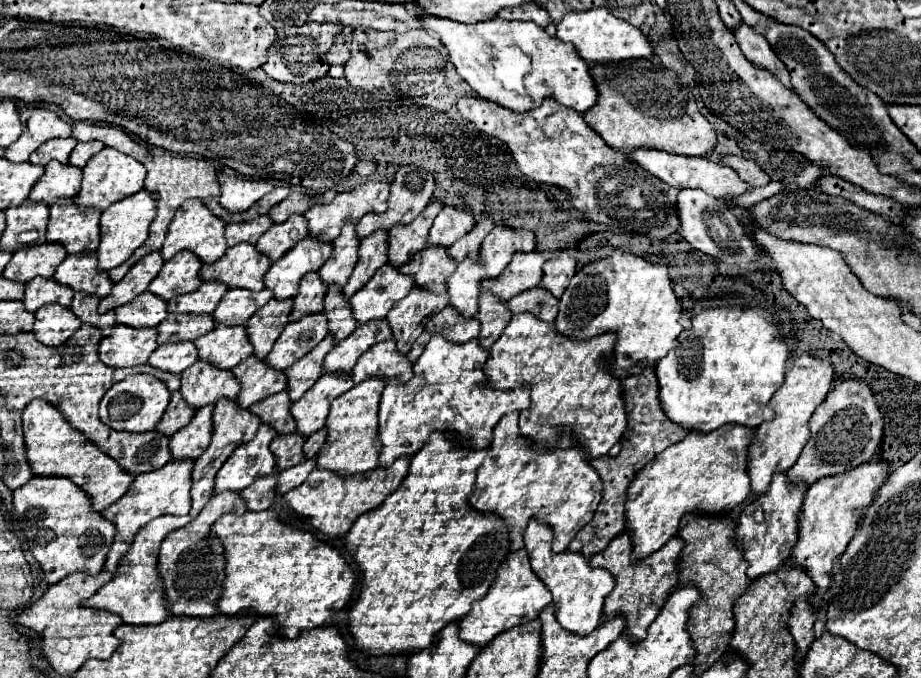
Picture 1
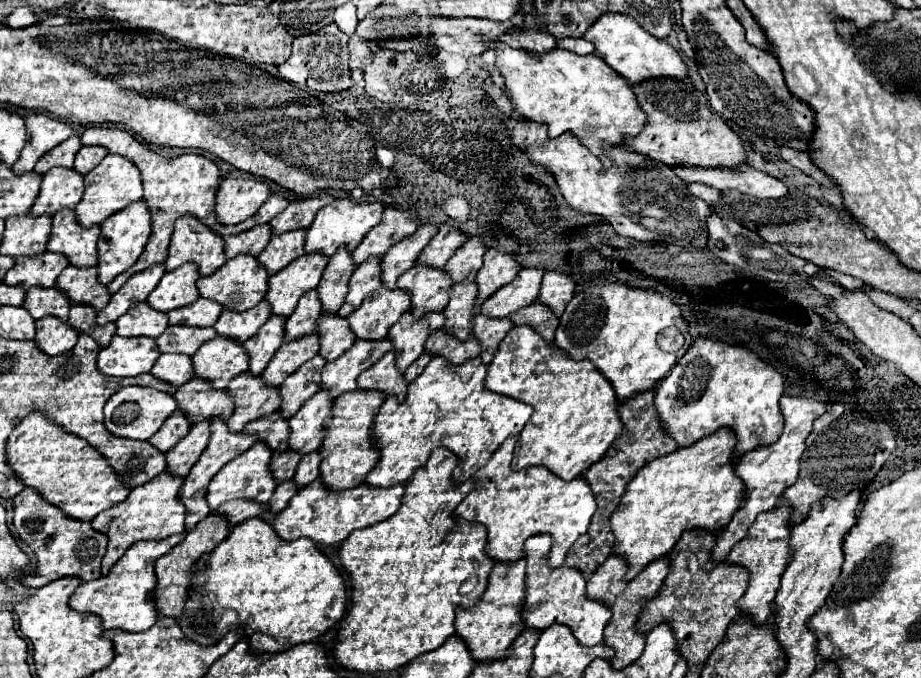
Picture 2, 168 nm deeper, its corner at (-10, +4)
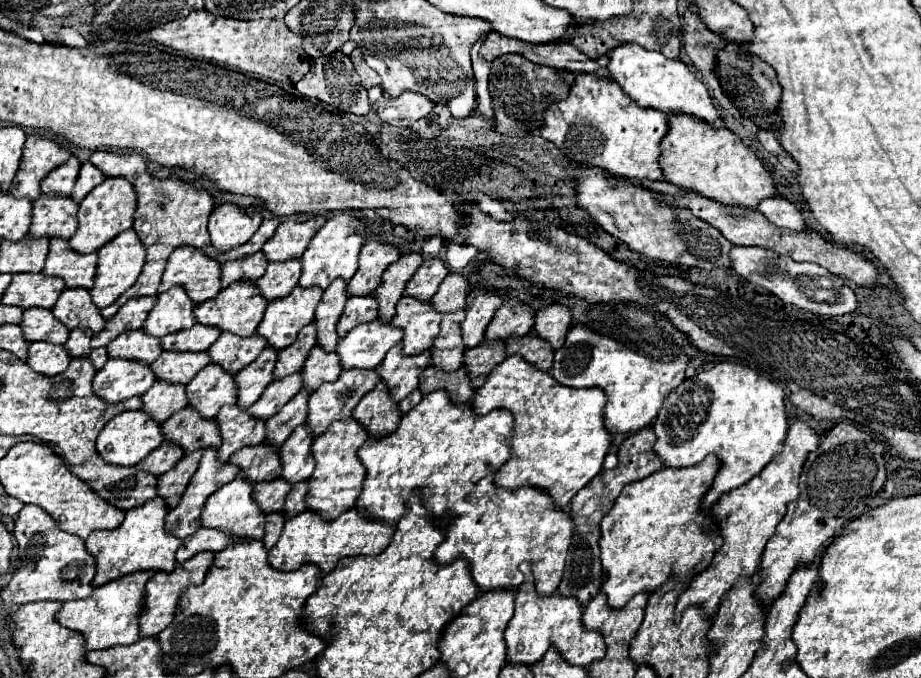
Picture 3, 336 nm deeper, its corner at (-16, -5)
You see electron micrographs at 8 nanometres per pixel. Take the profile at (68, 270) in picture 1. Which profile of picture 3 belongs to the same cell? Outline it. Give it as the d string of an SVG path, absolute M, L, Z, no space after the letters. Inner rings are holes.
M66 288L60 294L52 314L70 330L90 328L92 332L100 332L106 324L106 320L100 314L100 308L92 304L88 288Z

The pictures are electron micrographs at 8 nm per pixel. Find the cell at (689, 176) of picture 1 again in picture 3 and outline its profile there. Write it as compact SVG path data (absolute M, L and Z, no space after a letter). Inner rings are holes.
M774 196L774 198L764 198L758 204L758 210L776 226L780 228L790 228L790 230L804 230L804 218L802 212L788 202L782 196Z

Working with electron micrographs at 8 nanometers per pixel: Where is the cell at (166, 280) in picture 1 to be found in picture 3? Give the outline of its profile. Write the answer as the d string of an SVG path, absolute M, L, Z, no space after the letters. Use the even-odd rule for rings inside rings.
M174 286L168 292L158 294L158 302L150 310L144 330L156 338L164 338L164 334L172 334L194 324L194 302L188 298L184 286Z

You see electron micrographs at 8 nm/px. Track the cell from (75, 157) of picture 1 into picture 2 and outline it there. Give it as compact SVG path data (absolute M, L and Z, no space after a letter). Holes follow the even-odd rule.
M82 147L82 149L78 151L74 169L76 169L80 175L86 175L86 173L90 173L104 157L106 157L106 149L104 149L104 147Z

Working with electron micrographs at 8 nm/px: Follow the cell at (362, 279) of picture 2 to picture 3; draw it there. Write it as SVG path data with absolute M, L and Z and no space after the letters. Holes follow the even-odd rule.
M360 296L360 298L348 298L346 308L338 320L338 336L344 338L354 326L372 322L372 318L378 316L378 302L376 298L370 296Z

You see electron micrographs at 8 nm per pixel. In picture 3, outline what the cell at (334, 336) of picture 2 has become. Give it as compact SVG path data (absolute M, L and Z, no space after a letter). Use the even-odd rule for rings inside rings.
M314 346L312 354L308 356L308 362L304 362L304 388L316 390L324 382L334 382L338 380L342 372L340 356L338 352L328 352L322 346Z

